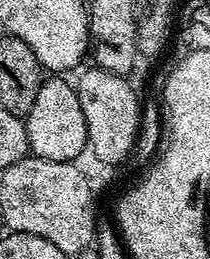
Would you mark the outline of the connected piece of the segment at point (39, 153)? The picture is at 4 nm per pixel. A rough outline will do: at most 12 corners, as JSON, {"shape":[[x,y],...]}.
{"shape":[[47,76],[24,118],[29,152],[73,162],[88,147],[77,88]]}

